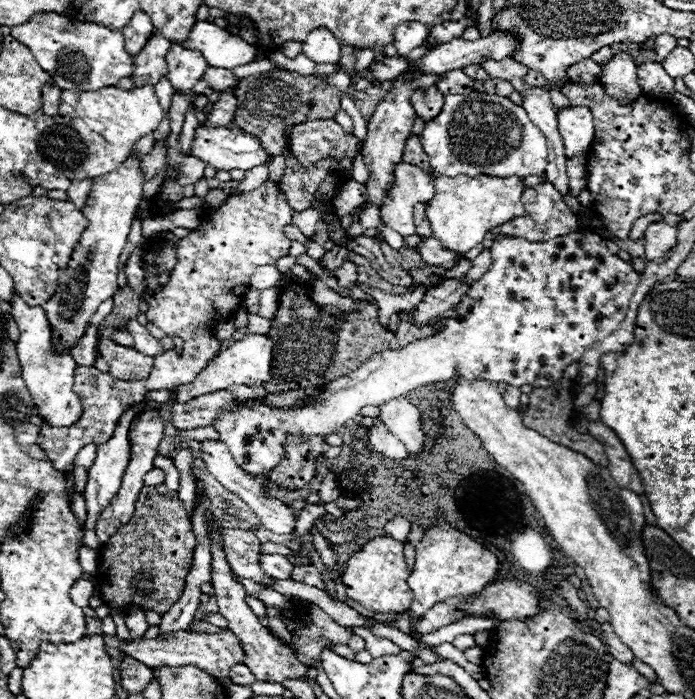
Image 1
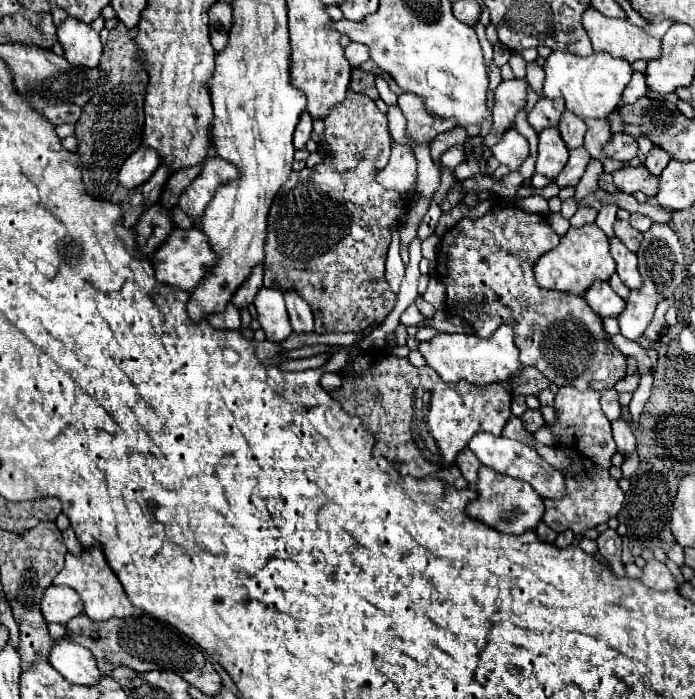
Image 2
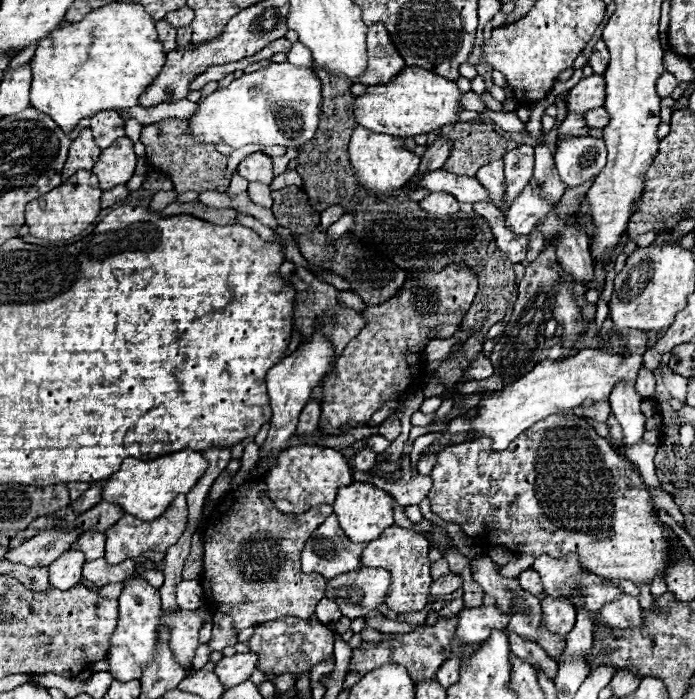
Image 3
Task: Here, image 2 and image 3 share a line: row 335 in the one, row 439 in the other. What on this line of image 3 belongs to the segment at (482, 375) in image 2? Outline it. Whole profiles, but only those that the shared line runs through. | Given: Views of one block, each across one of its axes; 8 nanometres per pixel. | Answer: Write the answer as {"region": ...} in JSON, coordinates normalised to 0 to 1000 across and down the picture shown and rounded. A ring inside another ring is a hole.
{"region":[[[858,498],[835,501],[827,509],[806,512],[800,518],[780,515],[780,518],[774,518],[774,524],[768,524],[768,529],[763,535],[751,538],[748,544],[742,544],[740,549],[734,549],[722,561],[714,561],[711,567],[691,572],[685,592],[671,595],[671,598],[659,595],[659,598],[647,601],[639,624],[633,629],[627,629],[610,649],[630,649],[633,635],[642,638],[642,635],[671,632],[673,615],[685,618],[682,627],[705,624],[711,629],[708,641],[714,647],[728,644],[728,638],[745,621],[760,615],[774,601],[783,601],[786,595],[800,592],[800,589],[829,584],[829,575],[823,572],[829,567],[835,569],[832,581],[837,581],[840,572],[852,572],[852,575],[875,572],[881,555],[892,546],[912,546],[921,526],[924,526],[924,509],[915,504],[892,509],[892,506],[875,506],[875,504],[866,504]],[[826,541],[832,541],[832,549],[826,549]]]}

